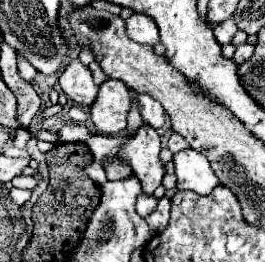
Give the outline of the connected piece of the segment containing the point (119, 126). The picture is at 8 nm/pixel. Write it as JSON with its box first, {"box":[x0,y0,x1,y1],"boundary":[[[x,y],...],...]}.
{"box":[89,78,131,136],"boundary":[[[113,78],[105,80],[99,86],[97,100],[89,108],[97,132],[109,136],[123,132],[127,126],[125,118],[129,112],[129,104],[131,104],[131,96],[127,86],[121,80],[113,80]]]}

